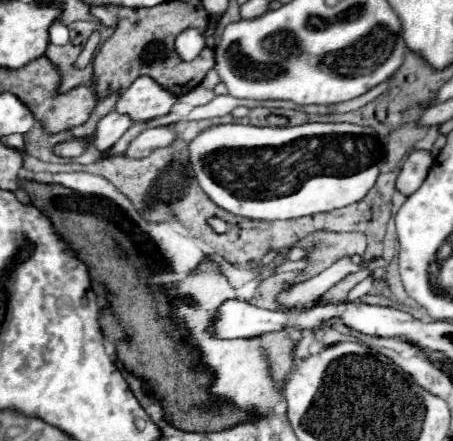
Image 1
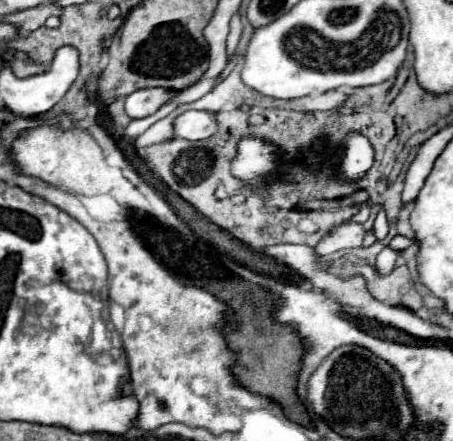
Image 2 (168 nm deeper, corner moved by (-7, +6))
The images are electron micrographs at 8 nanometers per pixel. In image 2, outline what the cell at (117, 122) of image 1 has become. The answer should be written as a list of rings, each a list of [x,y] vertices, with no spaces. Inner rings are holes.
[[[159,88],[137,90],[127,96],[125,112],[131,120],[151,116],[163,102],[167,102],[167,98],[171,98],[171,94],[173,94],[173,90],[159,90]]]

